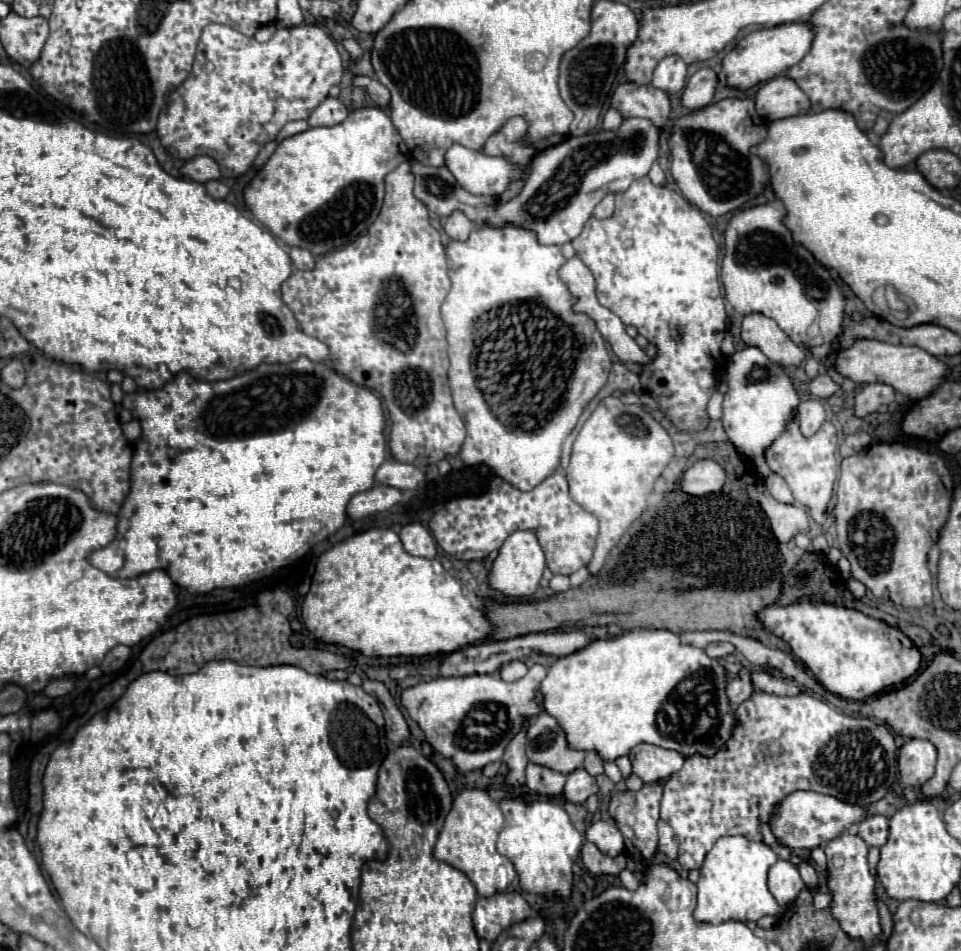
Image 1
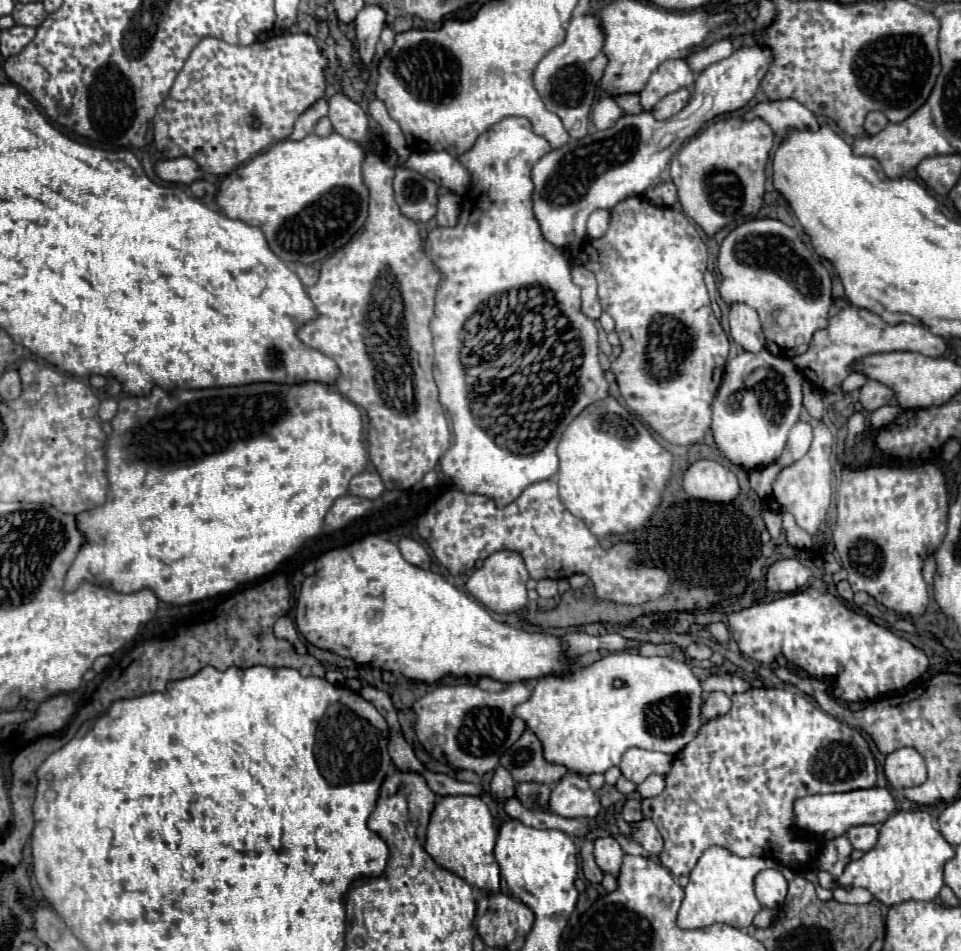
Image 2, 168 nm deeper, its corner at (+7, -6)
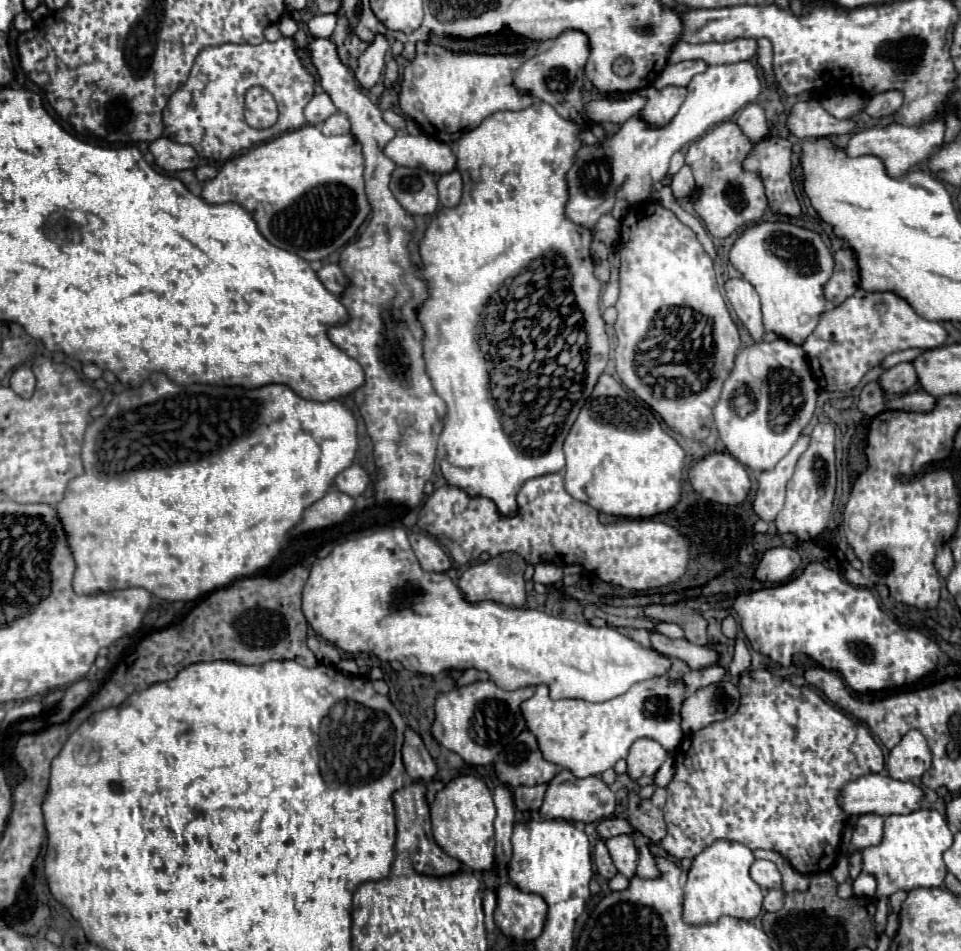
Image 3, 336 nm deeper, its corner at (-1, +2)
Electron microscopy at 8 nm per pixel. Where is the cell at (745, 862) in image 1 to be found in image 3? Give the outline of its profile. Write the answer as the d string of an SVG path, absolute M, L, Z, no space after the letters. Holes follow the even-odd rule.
M715 841L711 847L701 851L693 859L693 867L689 871L683 921L691 925L705 925L717 921L721 915L731 915L747 921L755 919L761 913L763 891L749 875L753 861L755 857L749 847L731 841Z

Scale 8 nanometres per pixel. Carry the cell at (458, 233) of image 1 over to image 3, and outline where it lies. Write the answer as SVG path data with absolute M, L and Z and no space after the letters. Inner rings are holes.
M459 171L441 175L437 181L437 187L439 187L439 201L443 207L455 207L461 201L463 183L461 183Z

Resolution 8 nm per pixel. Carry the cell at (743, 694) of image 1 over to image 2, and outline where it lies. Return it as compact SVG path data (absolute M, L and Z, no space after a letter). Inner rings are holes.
M709 693L701 705L701 721L709 721L725 715L731 709L731 699L725 693Z

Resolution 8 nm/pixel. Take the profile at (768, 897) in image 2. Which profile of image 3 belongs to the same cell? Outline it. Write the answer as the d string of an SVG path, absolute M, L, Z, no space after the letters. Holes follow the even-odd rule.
M757 859L753 863L753 867L751 867L751 877L765 891L781 889L781 873L779 873L779 869L777 869L777 865L773 861Z

